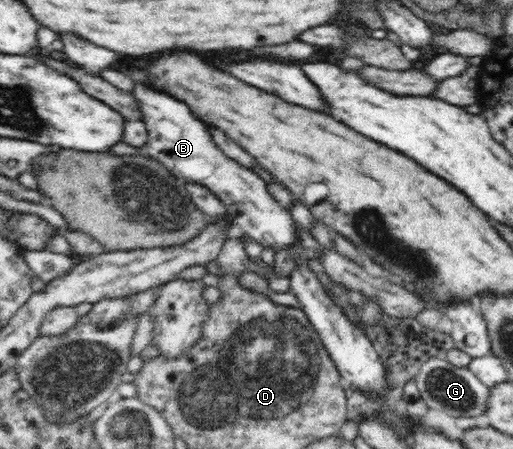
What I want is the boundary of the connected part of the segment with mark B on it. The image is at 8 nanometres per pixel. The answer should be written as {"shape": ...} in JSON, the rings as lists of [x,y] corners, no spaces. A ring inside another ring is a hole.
{"shape":[[[135,82],[135,88],[131,90],[132,95],[141,103],[143,110],[142,120],[145,122],[148,129],[148,139],[145,144],[144,153],[151,159],[157,159],[161,164],[165,165],[174,177],[185,179],[187,183],[197,183],[205,186],[213,194],[219,197],[219,200],[225,205],[226,211],[231,218],[231,222],[239,224],[245,232],[245,235],[250,236],[263,246],[263,249],[273,249],[275,253],[287,251],[291,246],[295,246],[297,239],[297,225],[291,213],[284,206],[275,200],[275,197],[266,190],[266,183],[253,172],[239,164],[236,160],[229,158],[215,144],[213,137],[209,133],[207,124],[199,120],[185,102],[169,96],[169,94],[157,94],[155,88],[151,88],[145,82]]]}

